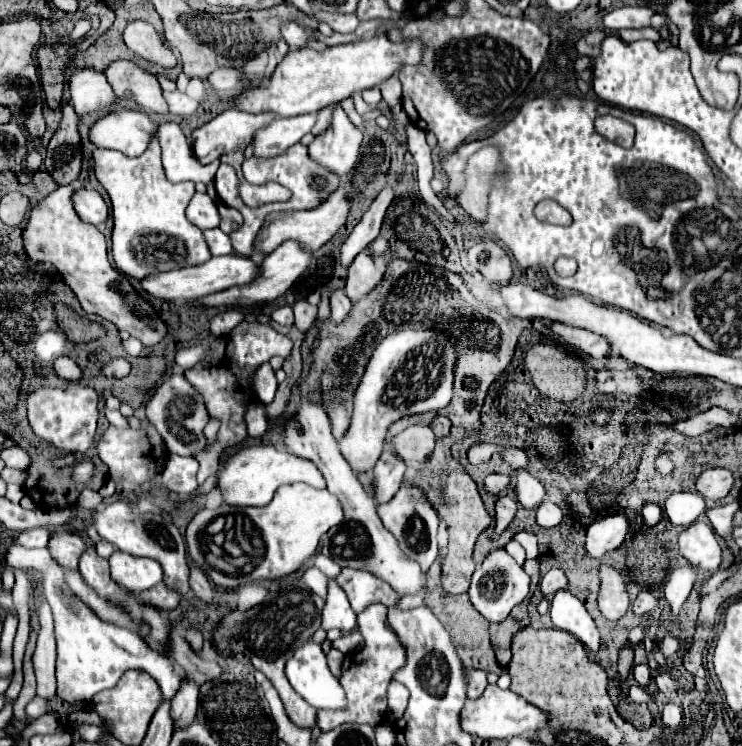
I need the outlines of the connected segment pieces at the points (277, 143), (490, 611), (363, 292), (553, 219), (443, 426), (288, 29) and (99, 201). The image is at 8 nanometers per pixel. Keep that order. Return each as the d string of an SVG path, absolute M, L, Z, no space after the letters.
M316 113L296 115L296 117L280 117L274 119L268 127L260 129L254 137L254 153L258 157L274 157L284 149L298 143L306 133L316 125Z
M498 549L492 551L484 559L484 563L474 571L468 595L472 605L480 611L480 615L484 615L490 623L500 623L510 615L514 605L524 601L524 597L528 595L528 585L530 577L524 573L524 569L504 549Z
M358 253L358 257L352 261L352 265L348 269L348 279L346 279L344 291L352 303L358 303L382 281L382 277L384 277L384 273L380 269L376 269L372 257L366 253Z
M544 199L536 205L536 217L540 221L548 221L554 225L570 225L572 223L572 215L562 205L558 205L556 201L550 201L550 199Z
M437 416L432 423L432 431L436 433L436 437L444 437L450 433L450 421L447 417Z
M284 23L282 25L282 39L296 49L302 49L308 45L308 33L298 23Z
M80 189L74 193L72 201L74 201L74 209L82 221L106 223L108 207L96 189Z

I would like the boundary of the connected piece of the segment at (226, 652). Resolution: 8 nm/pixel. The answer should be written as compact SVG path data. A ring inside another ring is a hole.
M280 589L280 591L270 591L264 599L264 603L248 609L248 611L240 611L240 609L232 609L228 613L222 615L222 619L218 621L218 625L212 629L210 635L210 645L216 653L224 655L224 657L232 657L236 655L238 659L248 657L250 663L254 665L254 669L262 671L272 685L276 687L286 715L290 717L290 721L294 725L300 727L316 727L316 709L312 709L312 705L308 705L288 683L286 675L284 675L284 665L290 659L290 655L294 653L294 649L308 641L314 631L320 627L320 617L322 617L322 609L324 609L324 599L320 595L316 595L314 591L302 591L302 589Z

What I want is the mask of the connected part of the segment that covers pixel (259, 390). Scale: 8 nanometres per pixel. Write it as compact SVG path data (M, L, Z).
M264 363L256 369L256 375L252 379L252 389L262 403L268 403L268 399L274 397L274 393L276 393L276 381L274 379L276 379L274 371L268 363Z

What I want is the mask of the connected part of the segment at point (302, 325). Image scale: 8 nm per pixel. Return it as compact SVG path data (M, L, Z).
M298 301L294 305L294 327L298 331L308 331L316 319L316 313L318 313L318 309L314 305L310 305L306 301Z

